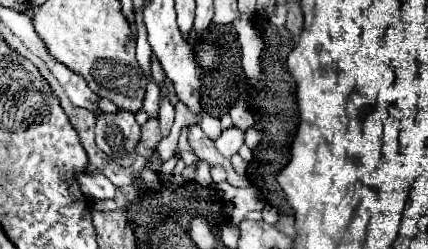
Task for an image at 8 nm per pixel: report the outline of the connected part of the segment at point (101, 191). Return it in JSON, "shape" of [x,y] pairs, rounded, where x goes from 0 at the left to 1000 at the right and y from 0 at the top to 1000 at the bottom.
{"shape":[[[215,695],[215,703],[196,703],[187,727],[187,759],[201,783],[201,799],[266,799],[271,751],[262,743],[257,719],[248,719],[248,703],[238,695]]]}

